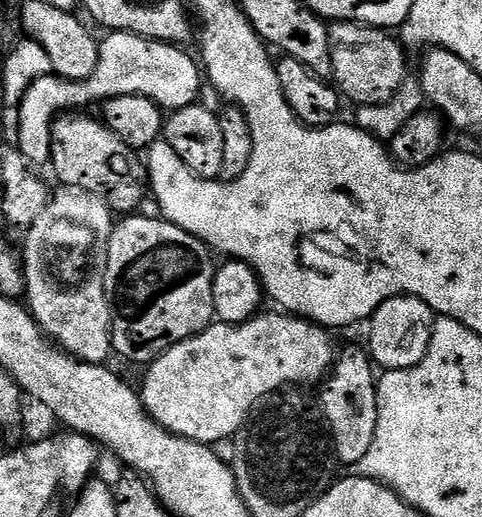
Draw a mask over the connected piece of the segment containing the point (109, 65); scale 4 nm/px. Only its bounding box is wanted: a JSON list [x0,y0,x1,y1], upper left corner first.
[17,31,201,166]

